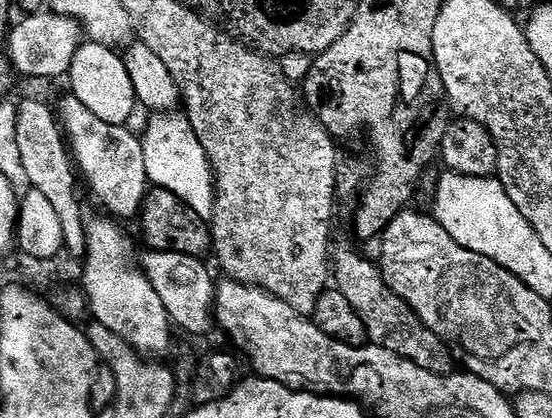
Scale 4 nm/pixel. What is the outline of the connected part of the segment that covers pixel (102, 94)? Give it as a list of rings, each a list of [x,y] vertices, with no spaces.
[[[87,41],[76,52],[72,60],[72,68],[68,75],[69,93],[84,108],[89,108],[104,124],[126,126],[138,106],[138,97],[132,88],[132,76],[128,76],[128,68],[123,55],[117,49],[101,46],[99,42]]]

